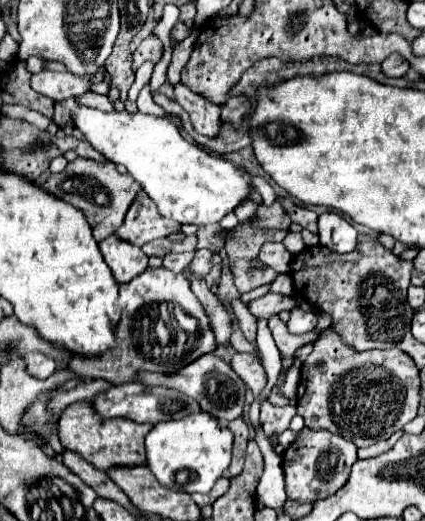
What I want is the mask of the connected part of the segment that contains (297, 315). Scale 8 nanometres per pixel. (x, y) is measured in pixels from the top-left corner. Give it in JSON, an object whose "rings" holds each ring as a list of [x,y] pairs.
{"rings":[[[295,307],[291,311],[291,319],[287,323],[287,329],[289,333],[293,335],[303,335],[303,333],[309,333],[313,331],[317,325],[317,315],[311,313],[311,311],[303,311],[301,307]]]}

